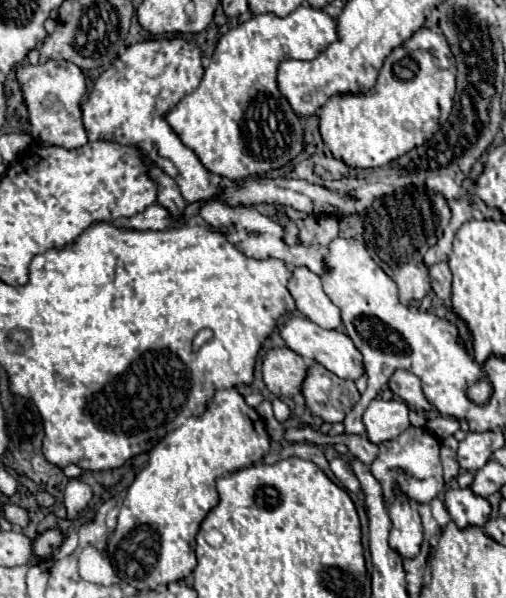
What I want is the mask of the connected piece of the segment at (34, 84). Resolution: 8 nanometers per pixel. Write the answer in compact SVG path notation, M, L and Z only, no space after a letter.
M44 62L44 64L20 64L16 66L16 80L22 86L24 104L32 124L32 138L44 144L64 146L68 150L84 146L88 134L82 126L82 98L86 94L86 76L72 62Z

